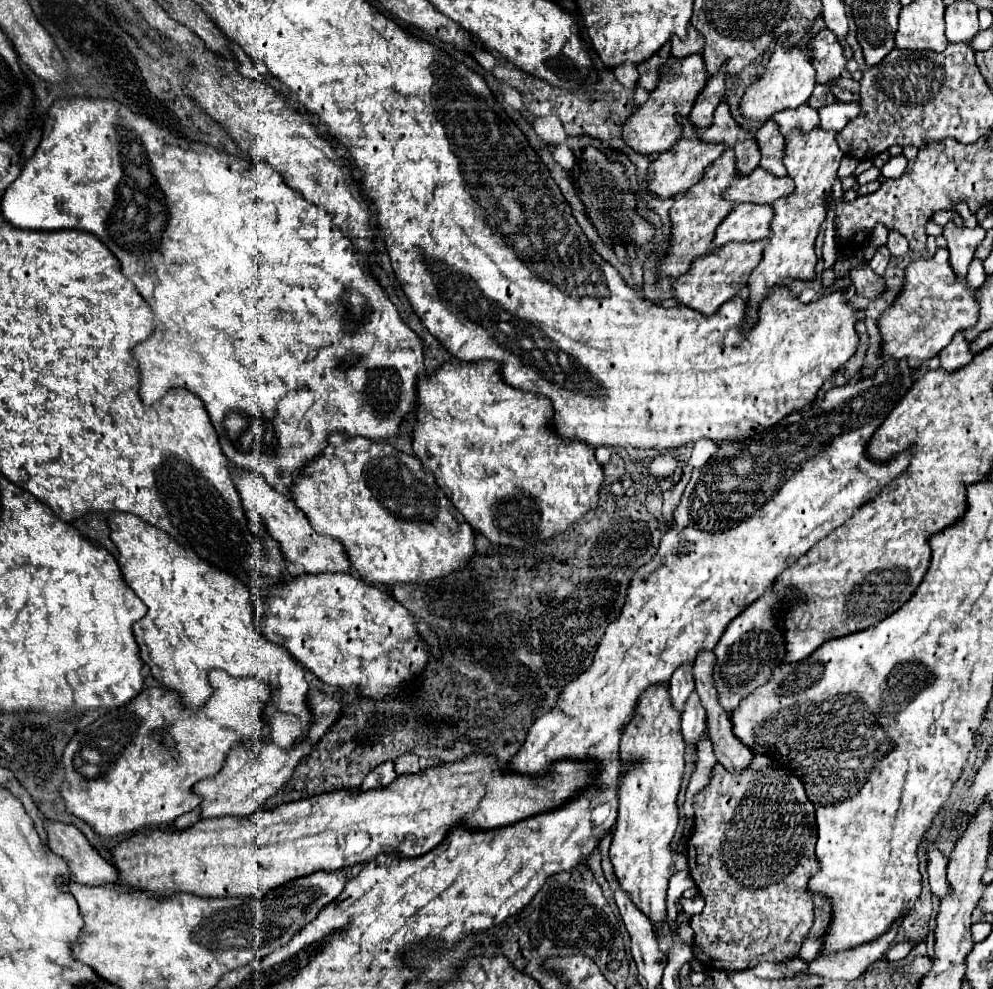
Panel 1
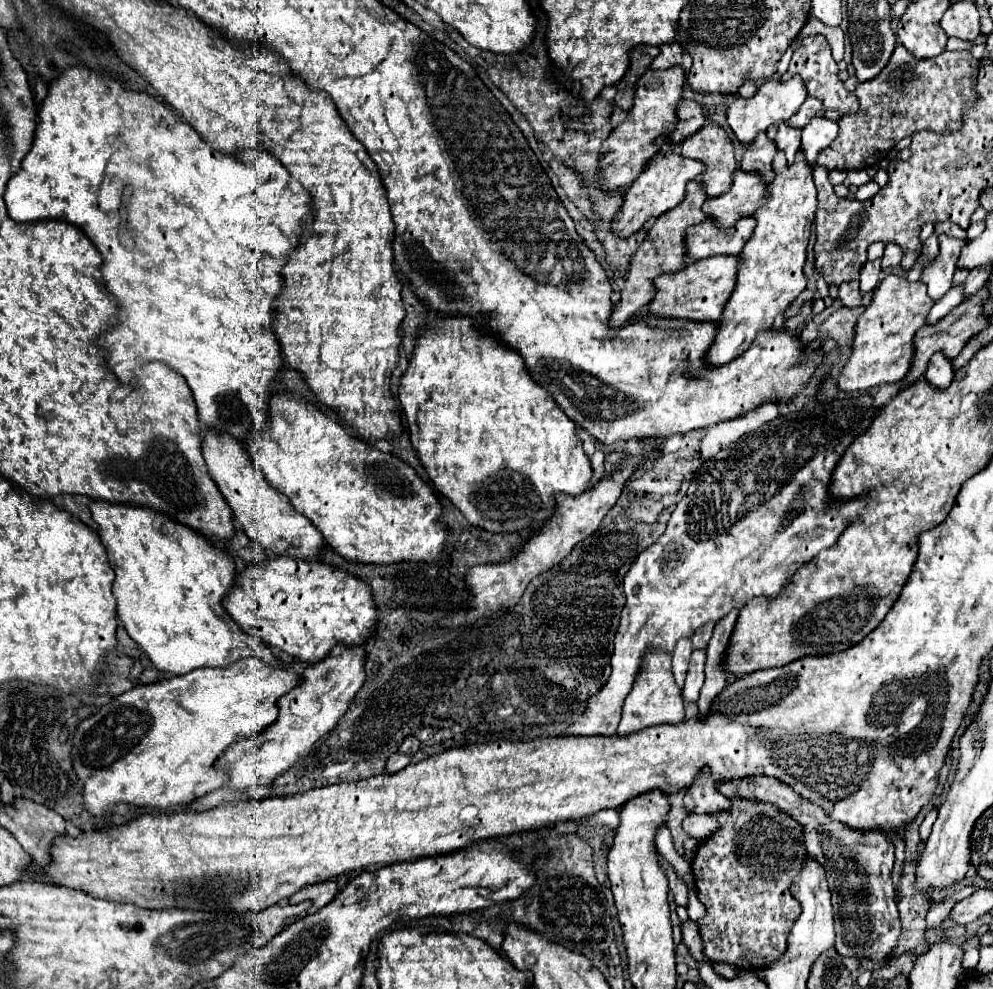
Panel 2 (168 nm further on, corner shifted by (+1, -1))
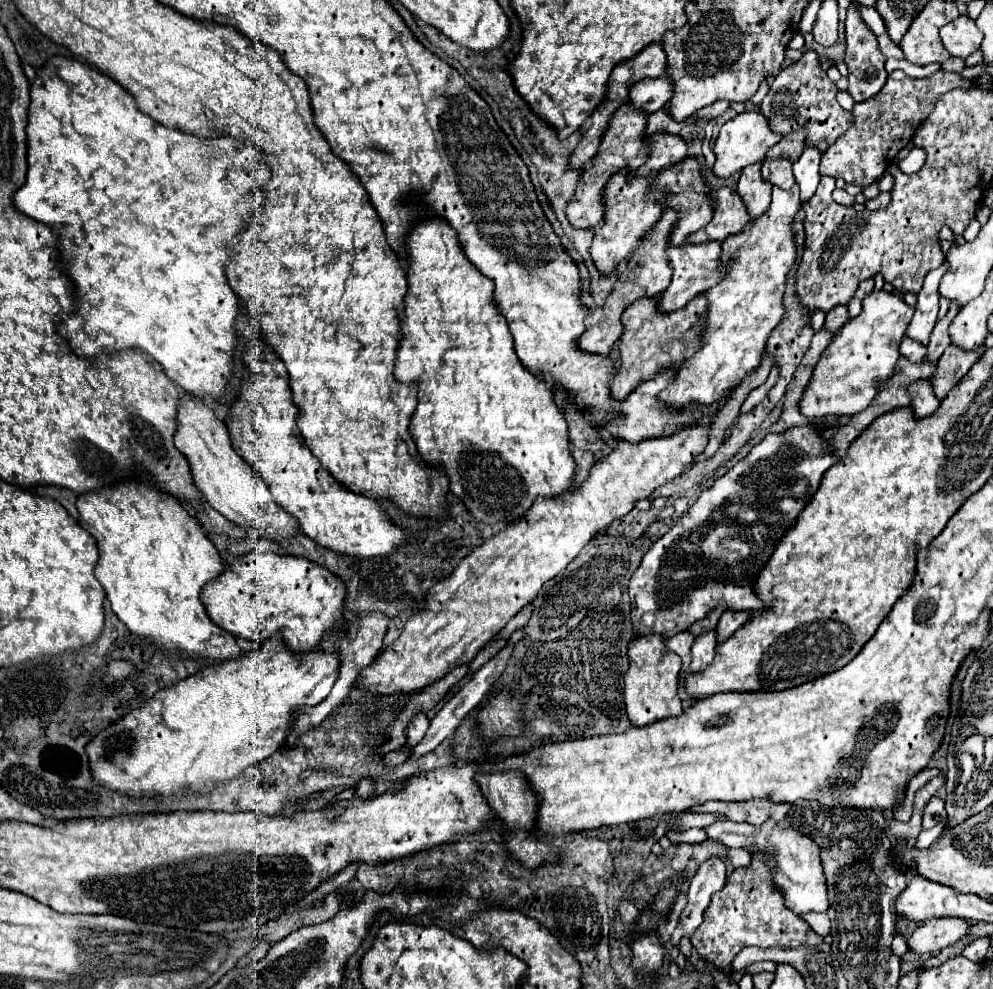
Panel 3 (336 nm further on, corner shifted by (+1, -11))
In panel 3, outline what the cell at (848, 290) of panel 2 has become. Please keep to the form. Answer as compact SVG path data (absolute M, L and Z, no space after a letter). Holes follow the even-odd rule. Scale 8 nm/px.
M841 305L841 307L835 307L833 311L829 311L829 313L827 313L827 317L825 317L825 325L823 325L823 327L825 327L827 331L835 333L835 331L839 331L847 321L849 321L847 307L845 307L845 305Z

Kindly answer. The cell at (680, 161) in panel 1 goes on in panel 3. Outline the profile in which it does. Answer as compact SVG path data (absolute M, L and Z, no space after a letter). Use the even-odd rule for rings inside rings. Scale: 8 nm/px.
M619 171L609 179L605 185L605 219L601 227L597 227L593 243L591 243L591 259L601 275L609 275L617 269L619 263L627 261L629 255L637 249L639 239L657 223L657 219L663 215L663 205L659 199L665 199L667 195L661 191L651 191L651 185L643 177L635 177L627 183L627 171Z

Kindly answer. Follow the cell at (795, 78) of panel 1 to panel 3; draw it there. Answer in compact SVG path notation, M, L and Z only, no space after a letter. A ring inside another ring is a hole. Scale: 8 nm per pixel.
M759 111L739 113L735 119L727 121L727 123L721 127L719 137L715 139L715 145L713 145L713 153L715 153L713 175L719 177L719 179L727 179L727 177L731 177L733 173L741 171L743 167L761 161L761 159L767 155L769 147L773 147L773 143L777 143L779 139L781 139L781 137L775 135L775 133L769 129L767 119L765 119Z

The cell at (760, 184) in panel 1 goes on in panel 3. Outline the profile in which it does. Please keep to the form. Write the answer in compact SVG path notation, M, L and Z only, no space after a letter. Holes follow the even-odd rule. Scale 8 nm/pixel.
M721 187L711 193L713 201L713 219L709 225L689 235L689 243L705 243L705 241L725 241L729 235L737 235L747 223L749 215L741 201L741 197L729 187Z

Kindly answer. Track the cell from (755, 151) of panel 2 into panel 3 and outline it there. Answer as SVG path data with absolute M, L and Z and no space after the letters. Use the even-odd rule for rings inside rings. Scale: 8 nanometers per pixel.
M761 161L753 163L751 167L745 167L741 171L737 187L737 195L745 203L751 221L759 219L769 209L771 203L771 183L765 183L759 171L761 171Z

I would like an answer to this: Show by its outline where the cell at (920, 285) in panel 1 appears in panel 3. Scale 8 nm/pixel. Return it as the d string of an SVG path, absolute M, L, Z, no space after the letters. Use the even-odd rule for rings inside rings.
M873 291L863 299L863 309L841 331L835 333L827 349L821 353L813 375L799 401L801 415L809 419L823 419L827 415L843 417L857 415L873 401L879 383L893 377L899 359L899 345L905 329L913 317L913 309L901 297L887 291Z

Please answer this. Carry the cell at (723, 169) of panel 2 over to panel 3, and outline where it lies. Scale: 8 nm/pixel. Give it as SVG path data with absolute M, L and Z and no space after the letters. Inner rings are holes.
M687 157L681 163L677 163L677 165L669 167L669 169L663 169L653 179L653 187L657 187L657 191L669 191L669 195L675 195L675 197L671 197L671 203L665 203L665 209L673 209L673 211L677 211L681 215L681 219L677 221L677 227L673 227L673 239L669 239L671 247L685 243L687 235L691 235L693 231L705 227L711 221L713 205L709 205L709 189L707 189L705 181L703 181L701 167L699 167L697 159Z

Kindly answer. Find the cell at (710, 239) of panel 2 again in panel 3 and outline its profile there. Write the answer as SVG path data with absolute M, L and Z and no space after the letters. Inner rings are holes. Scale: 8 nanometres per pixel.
M683 243L679 247L671 247L669 265L673 267L673 279L665 289L665 293L661 293L661 299L657 301L657 311L661 313L671 313L675 309L685 307L693 297L697 297L697 293L701 295L703 291L713 287L713 283L719 283L723 275L729 271L721 263L721 243L699 243L699 245Z

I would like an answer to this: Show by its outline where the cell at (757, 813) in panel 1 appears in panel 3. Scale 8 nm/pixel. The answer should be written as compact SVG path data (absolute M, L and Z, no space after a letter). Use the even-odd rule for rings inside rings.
M763 853L753 855L753 861L747 869L735 869L727 879L725 887L713 895L701 927L693 933L691 943L703 961L715 967L729 967L735 955L743 947L799 947L799 945L821 945L819 937L799 915L793 915L785 907L781 893L773 887L773 863L763 857Z

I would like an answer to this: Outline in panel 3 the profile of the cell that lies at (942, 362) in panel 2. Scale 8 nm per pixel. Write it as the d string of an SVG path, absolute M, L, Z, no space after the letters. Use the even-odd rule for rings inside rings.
M919 379L915 383L909 385L909 397L911 397L911 409L915 413L915 419L919 417L927 417L931 413L937 411L939 407L939 399L933 393L933 387L927 379Z

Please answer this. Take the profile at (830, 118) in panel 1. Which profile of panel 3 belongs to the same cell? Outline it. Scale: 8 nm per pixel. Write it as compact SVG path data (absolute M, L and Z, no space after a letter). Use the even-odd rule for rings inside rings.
M807 147L803 151L803 155L799 157L797 163L793 163L793 177L801 189L801 203L805 203L805 199L813 197L813 191L819 185L819 161L821 161L821 153L815 147Z

